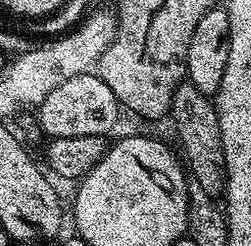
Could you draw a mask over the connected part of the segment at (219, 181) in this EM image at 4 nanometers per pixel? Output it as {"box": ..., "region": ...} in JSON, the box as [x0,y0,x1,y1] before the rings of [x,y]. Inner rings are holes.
{"box":[169,82,227,197],"region":[[[190,82],[179,84],[171,99],[169,120],[175,123],[175,132],[179,135],[179,144],[184,152],[182,155],[190,175],[197,182],[201,182],[201,188],[210,196],[222,197],[227,186],[227,167],[225,150],[221,146],[221,122],[214,99],[201,94],[201,90],[197,90],[197,86]]]}

